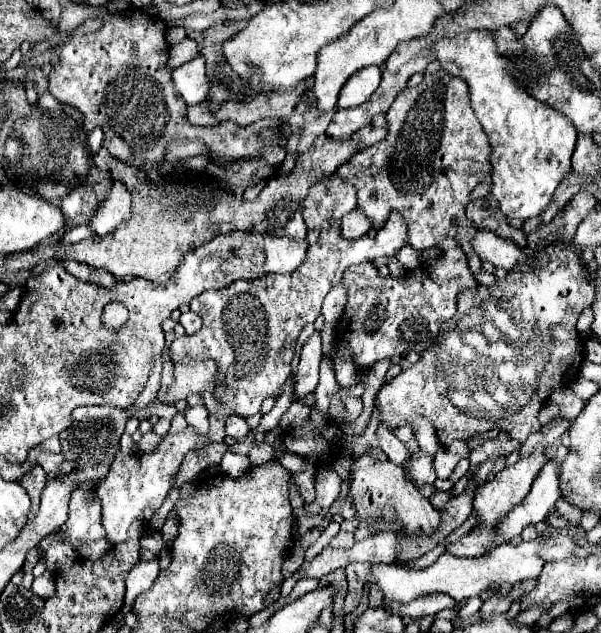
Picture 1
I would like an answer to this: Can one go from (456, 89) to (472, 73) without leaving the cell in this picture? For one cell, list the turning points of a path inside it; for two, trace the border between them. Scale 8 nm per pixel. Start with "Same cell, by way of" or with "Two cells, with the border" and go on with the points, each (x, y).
Two cells, with the border (441, 69), (462, 78), (468, 85), (472, 110), (474, 110), (476, 118), (480, 121), (491, 144), (490, 162)

